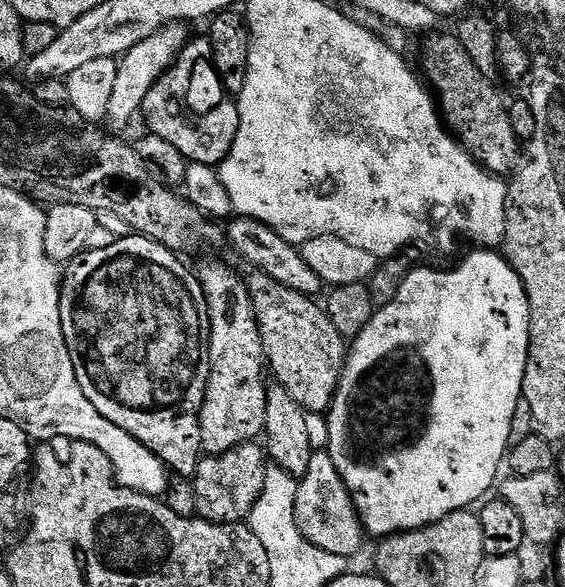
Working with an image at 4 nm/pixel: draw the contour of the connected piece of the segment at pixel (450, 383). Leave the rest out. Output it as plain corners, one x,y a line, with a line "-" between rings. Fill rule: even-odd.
478,247
473,251
475,253
468,254
455,269
450,269
447,273
423,267
411,270
402,281
394,301
379,308
368,327
364,327
364,331
360,331
360,335
353,338
349,346
338,390
325,418
325,448
332,455
332,463
336,463
336,471
340,471
340,479
344,479
348,487
350,498
354,500
354,509
358,518
362,520
363,530
369,536
371,533
374,539
391,537
393,533
423,529
456,511
477,506
487,496
485,493
490,488
495,488
499,480
498,468
501,465
503,467
507,460
508,450
512,445
510,432
514,429
514,416
517,415
518,405
520,409
522,401
522,384
530,350
528,295
524,291
524,283
520,283
520,275
512,271
501,252
490,247

